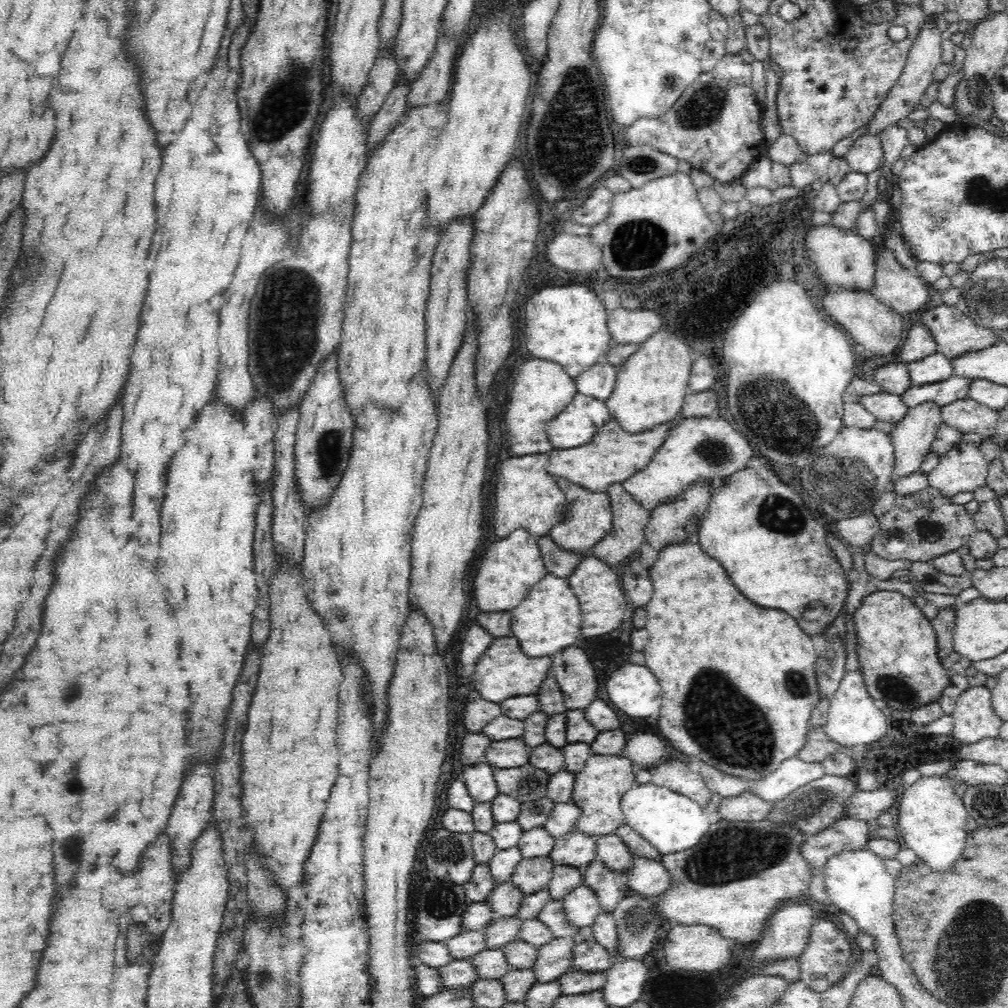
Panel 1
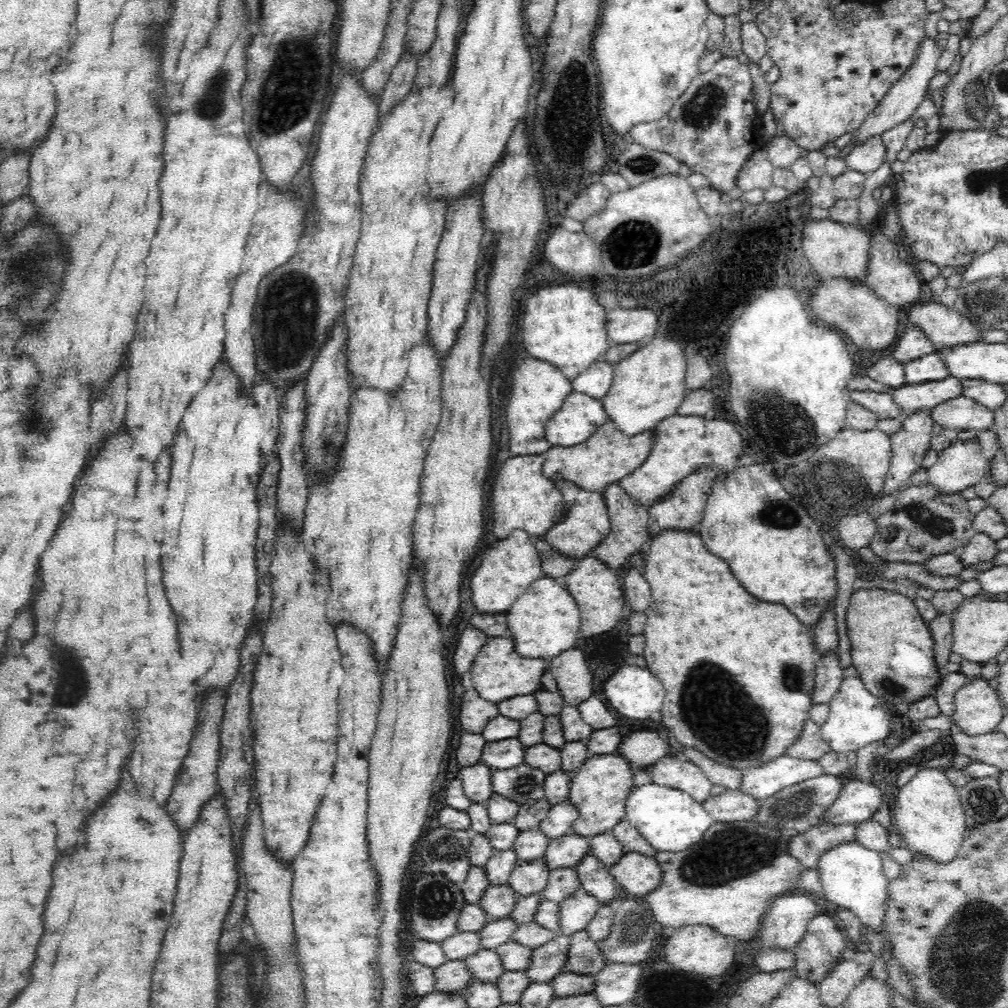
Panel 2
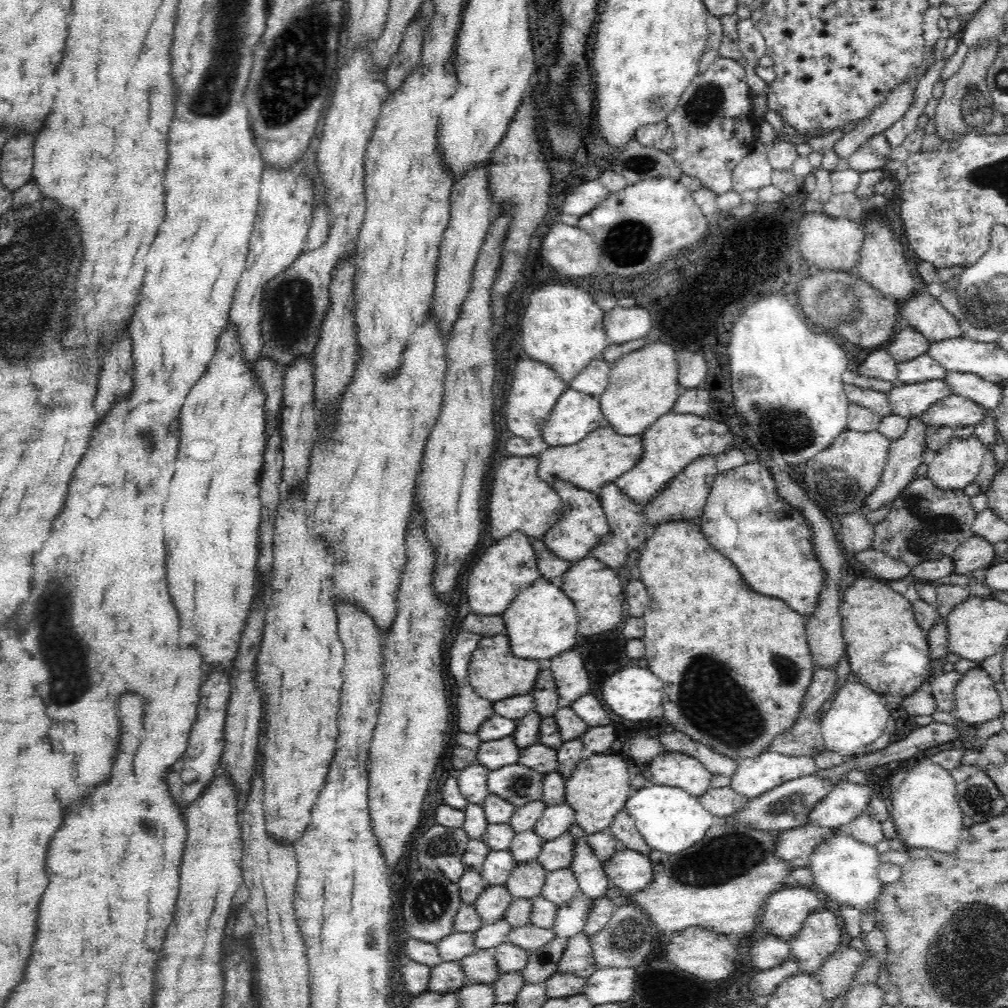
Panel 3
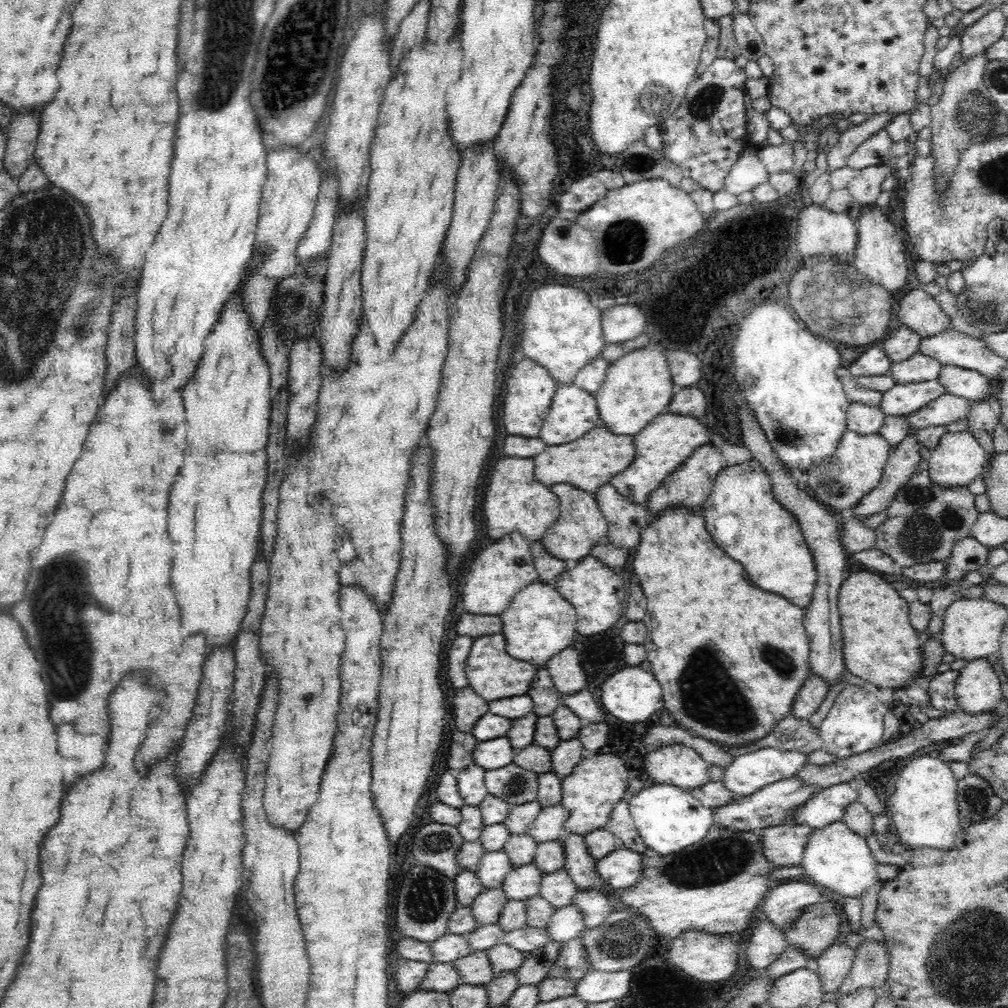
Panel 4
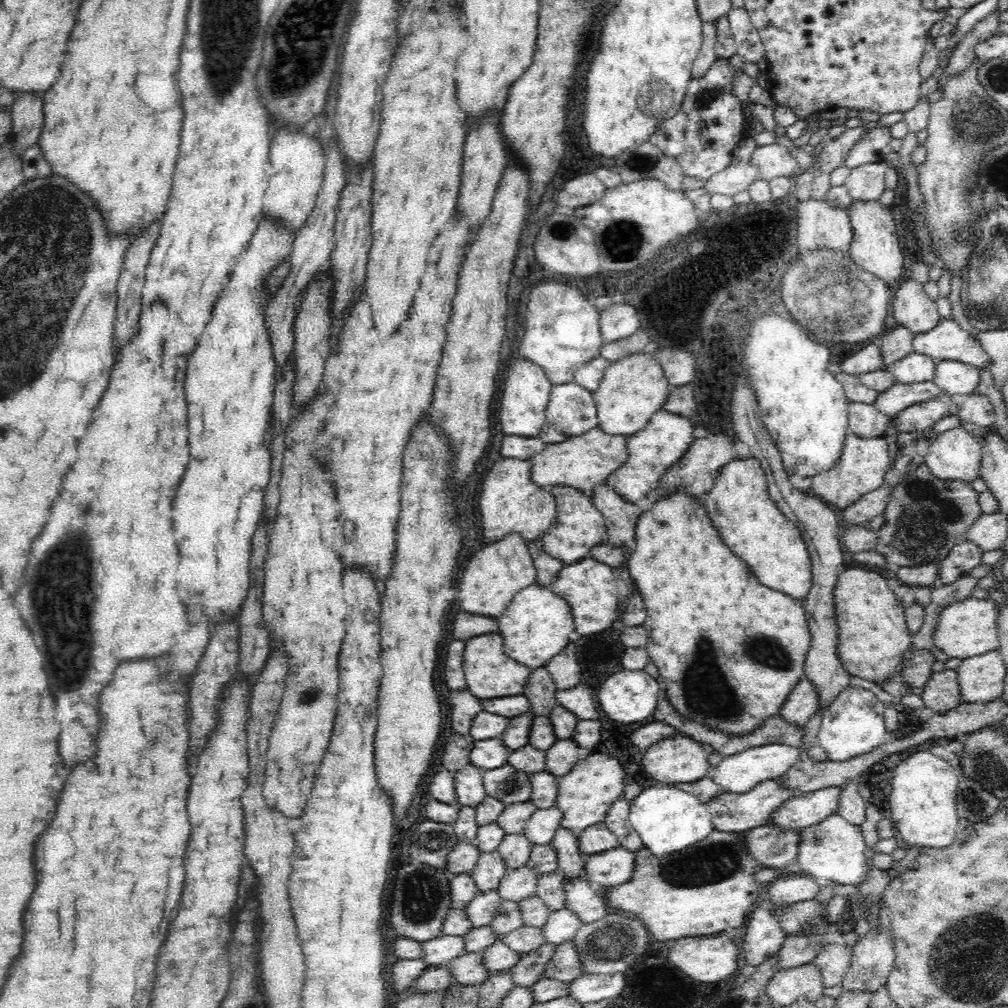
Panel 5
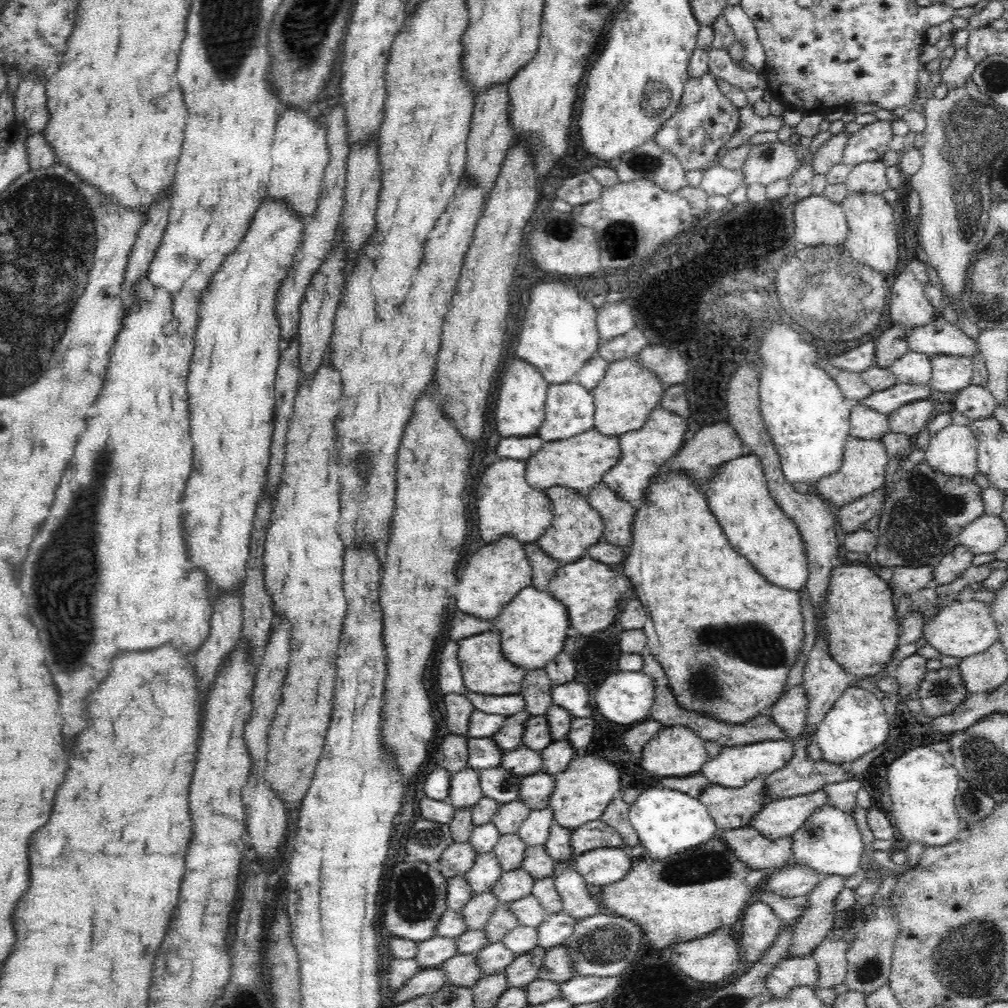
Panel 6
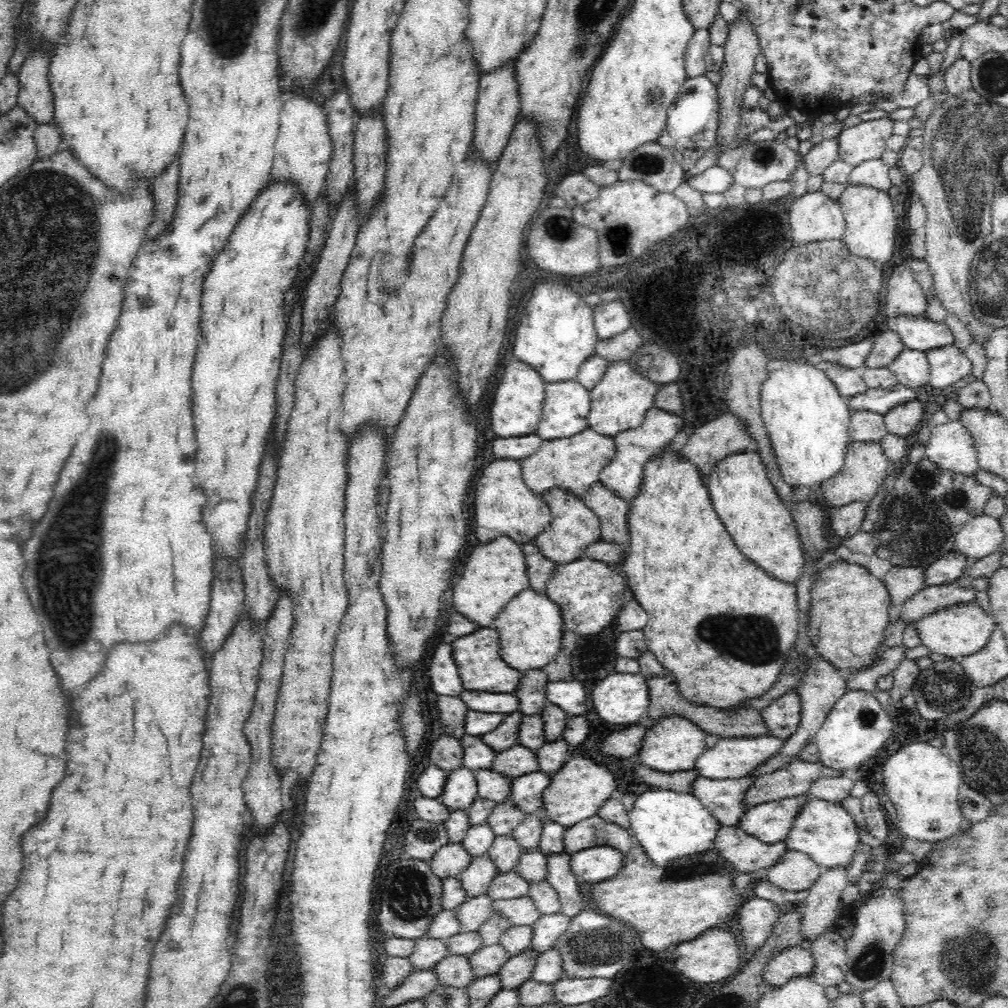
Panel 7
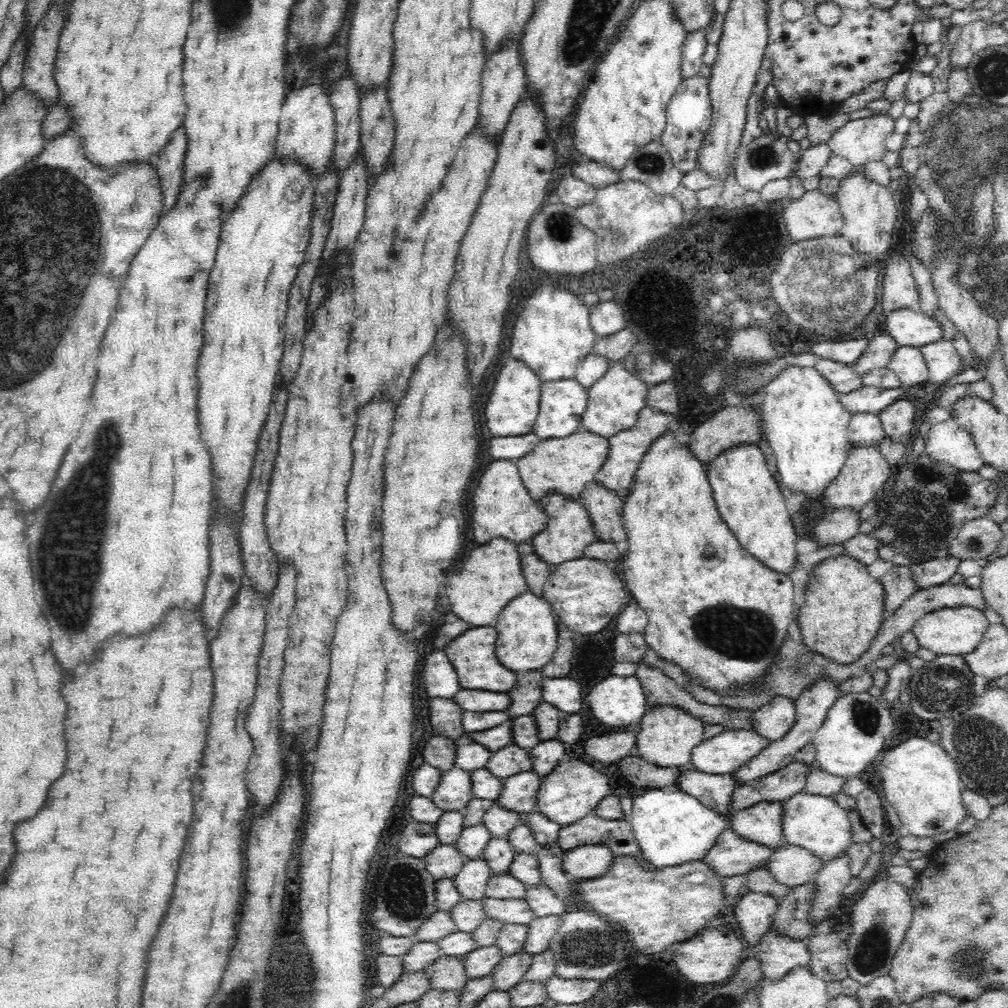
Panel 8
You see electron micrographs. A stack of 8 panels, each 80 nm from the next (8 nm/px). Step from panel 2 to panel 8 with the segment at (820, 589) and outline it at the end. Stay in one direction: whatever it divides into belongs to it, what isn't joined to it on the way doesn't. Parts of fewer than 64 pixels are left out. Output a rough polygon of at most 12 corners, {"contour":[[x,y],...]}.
{"contour":[[758,443],[709,465],[716,506],[758,562],[789,575],[796,529]]}

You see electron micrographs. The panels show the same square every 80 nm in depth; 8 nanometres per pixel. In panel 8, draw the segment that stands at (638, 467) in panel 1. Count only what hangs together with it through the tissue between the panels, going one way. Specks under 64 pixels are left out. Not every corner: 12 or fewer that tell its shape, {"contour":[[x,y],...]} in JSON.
{"contour":[[581,429],[516,460],[534,500],[577,498],[608,458]]}

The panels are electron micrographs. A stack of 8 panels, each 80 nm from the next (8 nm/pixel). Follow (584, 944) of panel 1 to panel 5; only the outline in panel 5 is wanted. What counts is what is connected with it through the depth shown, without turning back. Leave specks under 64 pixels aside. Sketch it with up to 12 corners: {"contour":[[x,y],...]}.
{"contour":[[574,943],[555,948],[541,974],[560,982],[584,974]]}

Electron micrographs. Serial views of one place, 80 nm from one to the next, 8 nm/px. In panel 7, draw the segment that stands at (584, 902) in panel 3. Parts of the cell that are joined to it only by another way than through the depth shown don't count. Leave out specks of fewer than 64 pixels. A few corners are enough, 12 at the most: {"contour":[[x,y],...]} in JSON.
{"contour":[[542,915],[531,927],[530,949],[544,953],[567,931],[571,917]]}

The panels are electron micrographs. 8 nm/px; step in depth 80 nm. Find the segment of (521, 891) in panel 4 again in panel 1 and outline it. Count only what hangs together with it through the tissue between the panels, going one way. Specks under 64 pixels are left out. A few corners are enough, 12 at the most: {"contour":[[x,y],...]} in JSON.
{"contour":[[549,857],[523,858],[509,882],[525,895],[548,887]]}

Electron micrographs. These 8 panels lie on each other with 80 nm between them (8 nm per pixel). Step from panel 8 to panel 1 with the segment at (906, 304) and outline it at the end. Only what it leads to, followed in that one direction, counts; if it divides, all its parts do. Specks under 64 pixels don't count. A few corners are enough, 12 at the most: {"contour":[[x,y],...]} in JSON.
{"contour":[[955,306],[922,310],[920,323],[949,360],[996,344]]}

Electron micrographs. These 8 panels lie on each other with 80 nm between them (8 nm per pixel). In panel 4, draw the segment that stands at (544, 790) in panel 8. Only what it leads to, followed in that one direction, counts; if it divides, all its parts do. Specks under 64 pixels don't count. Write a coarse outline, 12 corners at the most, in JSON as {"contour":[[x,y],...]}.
{"contour":[[596,752],[561,780],[564,831],[605,828],[629,796],[625,762]]}

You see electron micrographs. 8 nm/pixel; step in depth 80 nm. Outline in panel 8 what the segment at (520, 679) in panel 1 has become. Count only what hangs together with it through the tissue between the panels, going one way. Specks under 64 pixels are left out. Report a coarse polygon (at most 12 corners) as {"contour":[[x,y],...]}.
{"contour":[[494,626],[446,646],[462,689],[507,693],[516,672],[494,656]]}

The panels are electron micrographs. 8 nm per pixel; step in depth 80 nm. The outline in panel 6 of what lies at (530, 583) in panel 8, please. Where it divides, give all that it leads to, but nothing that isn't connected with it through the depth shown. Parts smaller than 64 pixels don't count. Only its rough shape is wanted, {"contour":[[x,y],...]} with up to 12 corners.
{"contour":[[525,543],[532,586],[546,591],[562,565],[537,543]]}

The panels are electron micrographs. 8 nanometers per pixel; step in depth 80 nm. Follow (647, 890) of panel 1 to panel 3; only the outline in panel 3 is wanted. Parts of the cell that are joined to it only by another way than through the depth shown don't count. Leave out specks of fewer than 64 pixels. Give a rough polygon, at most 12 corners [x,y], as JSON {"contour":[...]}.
{"contour":[[616,851],[603,868],[625,894],[654,880],[650,859]]}

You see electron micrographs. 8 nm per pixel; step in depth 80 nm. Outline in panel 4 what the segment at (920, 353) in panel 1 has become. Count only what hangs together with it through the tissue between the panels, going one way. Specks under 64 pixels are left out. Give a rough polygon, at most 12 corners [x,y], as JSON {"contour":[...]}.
{"contour":[[906,326],[892,329],[882,348],[892,363],[920,352],[922,337]]}

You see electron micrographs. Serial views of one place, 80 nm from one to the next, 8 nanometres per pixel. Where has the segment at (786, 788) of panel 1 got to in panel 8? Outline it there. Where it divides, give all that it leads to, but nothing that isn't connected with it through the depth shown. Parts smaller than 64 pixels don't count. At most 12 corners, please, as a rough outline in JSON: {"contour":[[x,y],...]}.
{"contour":[[727,730],[702,741],[691,765],[731,774],[768,743]]}

